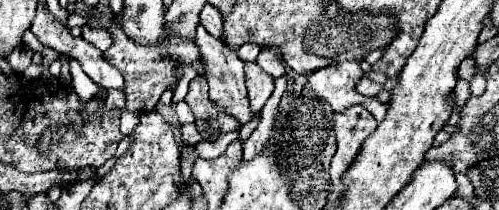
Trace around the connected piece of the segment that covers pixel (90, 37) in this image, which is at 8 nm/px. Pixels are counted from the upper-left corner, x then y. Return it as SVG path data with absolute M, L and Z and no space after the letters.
M82 26L82 38L86 42L92 42L102 52L106 52L112 46L112 36L106 30L94 30L90 26Z

